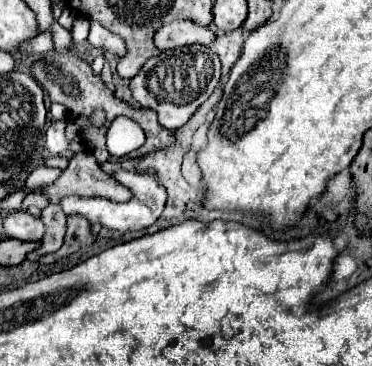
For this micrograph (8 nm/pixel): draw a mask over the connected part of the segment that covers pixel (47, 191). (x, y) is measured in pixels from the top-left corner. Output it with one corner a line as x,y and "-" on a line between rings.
90,152
74,154
68,168
60,174
54,184
38,188
50,204
60,204
66,196
106,196
116,202
126,202
132,194
120,186
112,176
102,172
96,158

